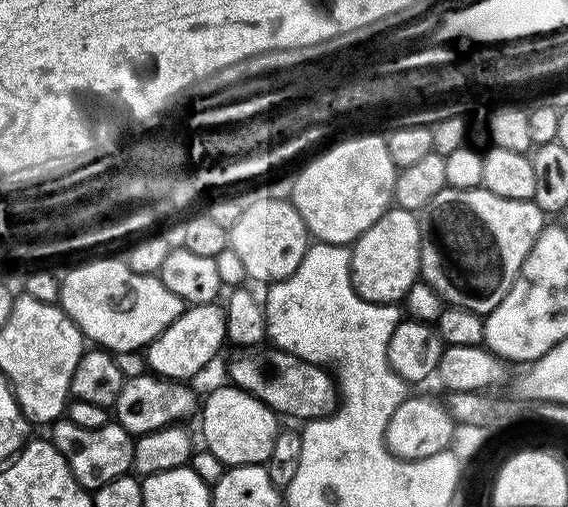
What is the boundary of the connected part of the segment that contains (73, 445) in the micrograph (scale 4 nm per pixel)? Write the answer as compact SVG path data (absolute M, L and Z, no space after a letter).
M63 417L56 420L49 431L50 442L60 457L68 461L72 477L76 477L78 484L86 491L98 491L108 485L108 481L116 481L116 477L127 474L133 468L135 436L129 435L116 421L100 425L100 429L84 429L84 425L76 425L68 417Z

